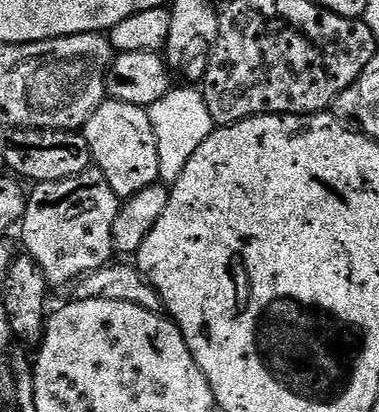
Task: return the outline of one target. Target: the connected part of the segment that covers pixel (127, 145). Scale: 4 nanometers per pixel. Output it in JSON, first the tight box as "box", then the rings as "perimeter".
{"box":[82,99,160,199],"perimeter":[[[106,99],[90,115],[90,119],[82,127],[82,136],[88,140],[95,168],[99,170],[104,182],[111,187],[117,197],[127,199],[138,195],[146,187],[160,181],[160,164],[158,163],[158,143],[154,135],[154,127],[150,123],[148,109],[138,107],[134,103],[122,103]]]}

